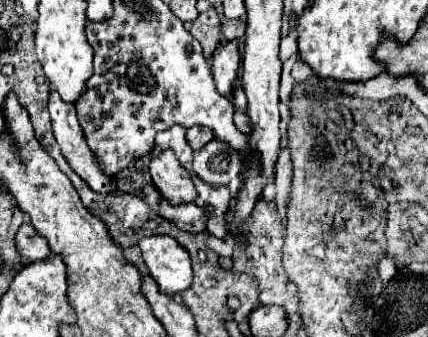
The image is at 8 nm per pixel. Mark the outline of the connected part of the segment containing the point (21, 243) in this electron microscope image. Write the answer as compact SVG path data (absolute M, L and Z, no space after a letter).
M24 223L18 233L16 233L16 249L22 255L24 261L36 261L36 259L48 259L50 257L50 249L48 243L44 241L44 237L40 237L36 233L36 229L32 229L30 223Z

